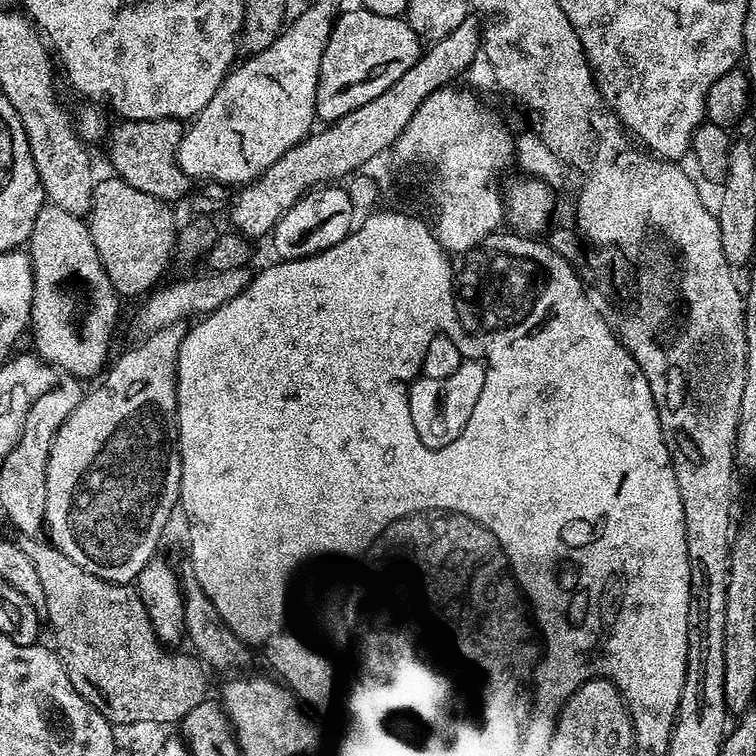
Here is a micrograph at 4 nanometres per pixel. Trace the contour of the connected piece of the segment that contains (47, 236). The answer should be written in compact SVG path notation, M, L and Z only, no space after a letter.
M45 202L38 210L38 218L34 218L34 230L28 239L26 251L32 258L34 278L30 336L32 332L35 355L47 364L70 373L81 382L87 382L91 376L99 377L110 360L108 347L111 346L112 335L116 332L116 319L120 316L122 300L117 296L98 258L98 250L90 238L87 223L81 217L70 214L70 210L62 210L62 206Z

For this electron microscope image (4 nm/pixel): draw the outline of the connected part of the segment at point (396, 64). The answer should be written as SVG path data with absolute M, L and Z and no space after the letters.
M363 6L349 12L341 11L332 25L332 33L322 54L316 91L317 117L331 122L350 114L350 110L358 106L366 106L366 102L394 86L410 66L419 62L421 55L422 41L414 34L407 19L374 14Z

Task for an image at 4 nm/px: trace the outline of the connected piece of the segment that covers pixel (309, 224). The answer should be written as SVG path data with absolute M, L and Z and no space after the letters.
M317 186L304 193L300 199L278 218L270 233L272 248L280 260L297 260L328 250L342 238L346 238L354 227L354 209L350 194L344 186Z

